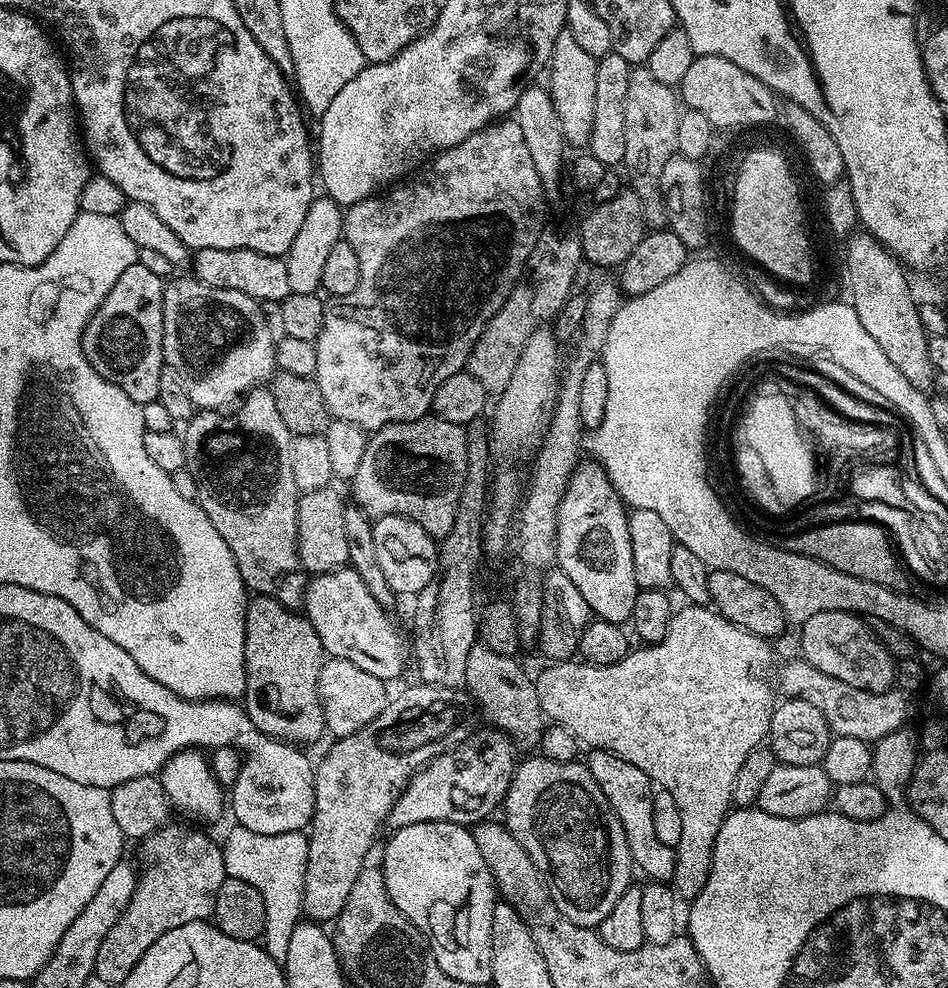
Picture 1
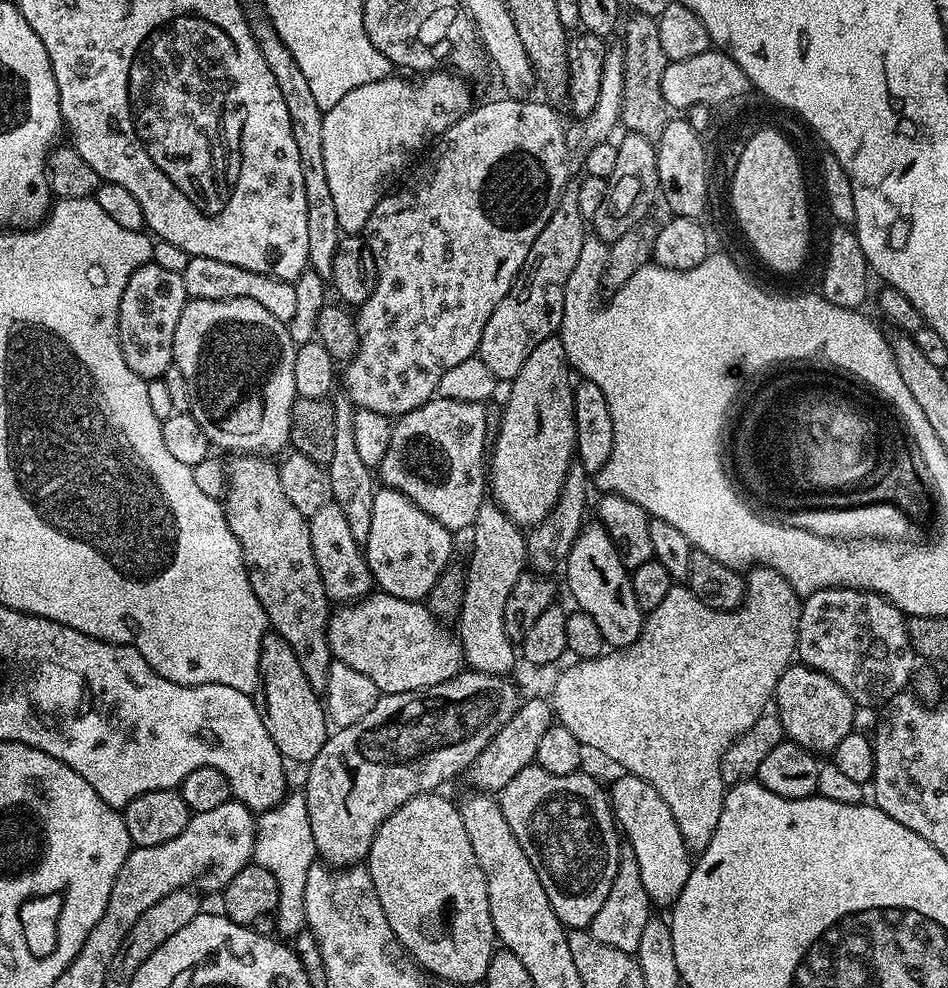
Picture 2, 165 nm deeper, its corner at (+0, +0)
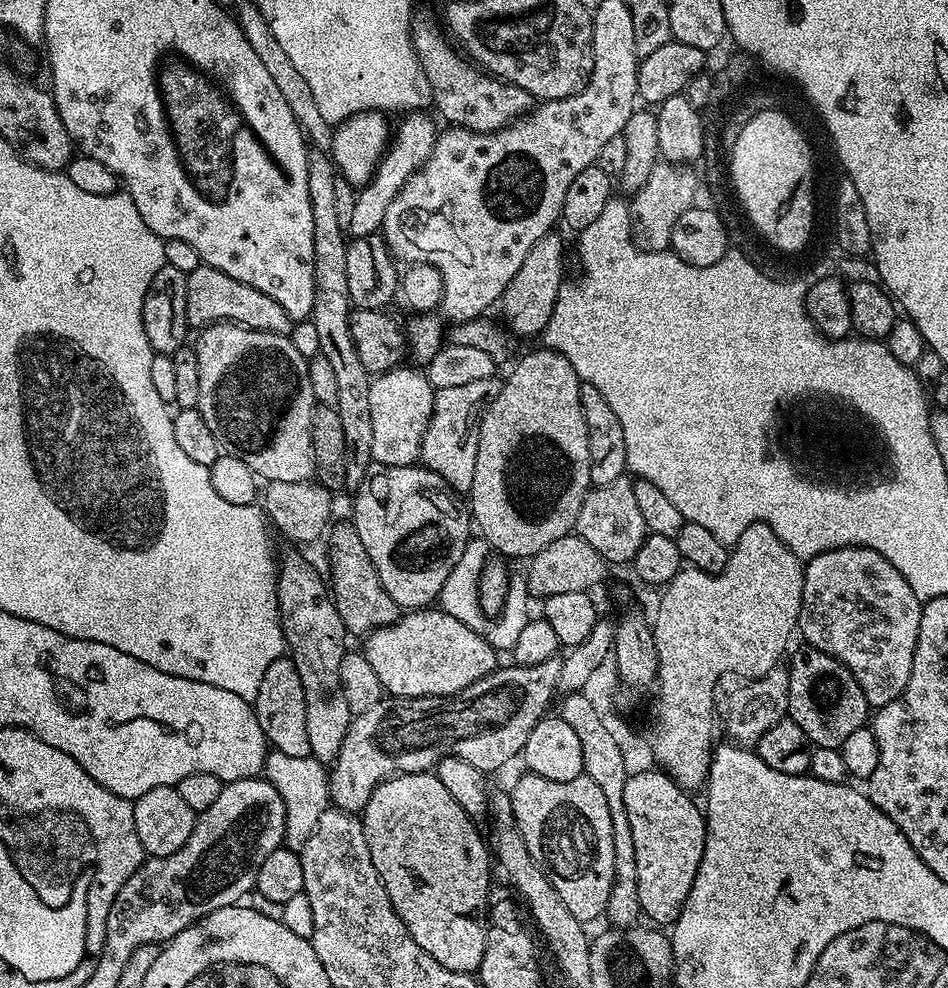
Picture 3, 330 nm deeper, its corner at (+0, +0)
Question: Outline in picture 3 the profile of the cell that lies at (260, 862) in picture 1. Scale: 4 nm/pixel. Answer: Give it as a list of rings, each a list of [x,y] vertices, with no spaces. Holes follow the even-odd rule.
[[[273,749],[265,756],[263,775],[278,790],[283,800],[285,845],[295,850],[303,848],[330,802],[327,767],[312,756],[291,757]]]

